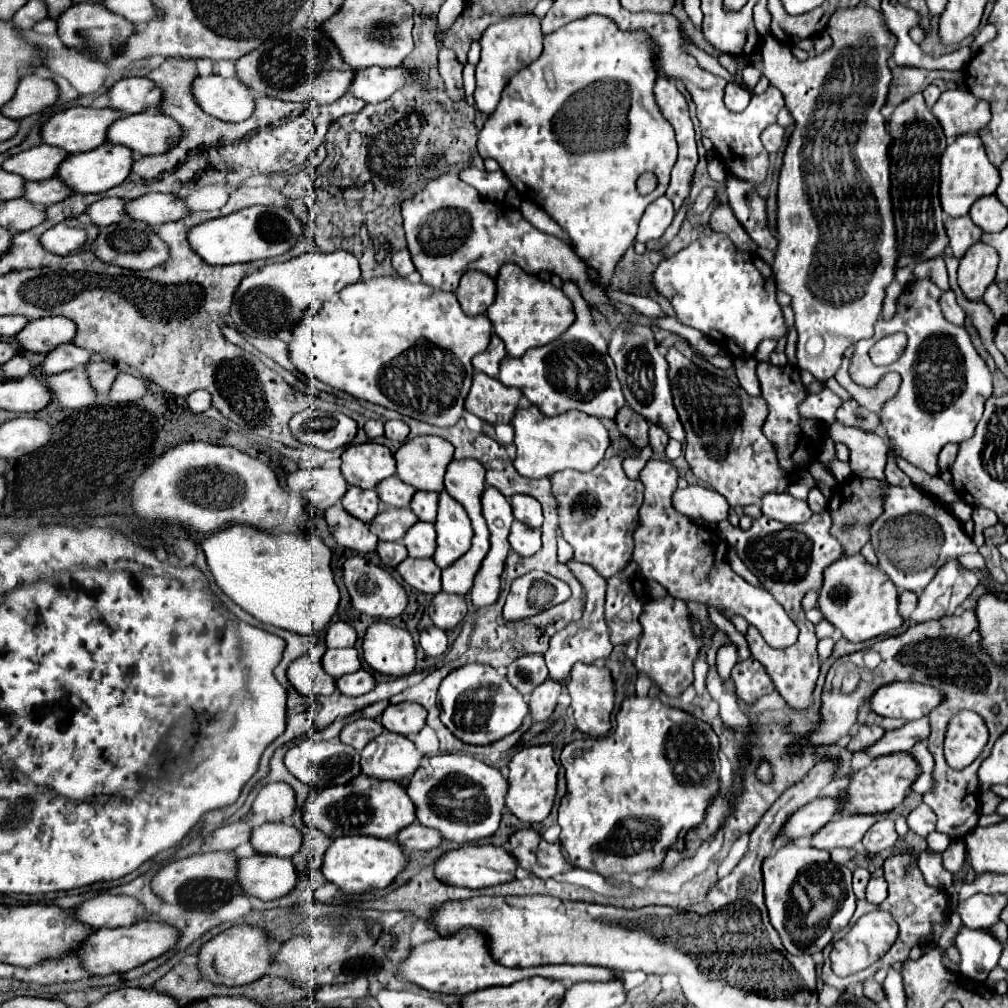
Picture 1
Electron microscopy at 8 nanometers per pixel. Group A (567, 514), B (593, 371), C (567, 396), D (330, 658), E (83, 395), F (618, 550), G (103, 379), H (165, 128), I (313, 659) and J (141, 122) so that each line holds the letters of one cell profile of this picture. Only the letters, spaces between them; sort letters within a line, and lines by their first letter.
A F
B C
D
E
G
H J
I

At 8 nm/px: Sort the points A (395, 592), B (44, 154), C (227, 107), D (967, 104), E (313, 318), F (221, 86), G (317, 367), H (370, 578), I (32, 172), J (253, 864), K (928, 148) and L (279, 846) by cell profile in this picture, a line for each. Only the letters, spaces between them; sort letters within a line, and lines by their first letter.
A H
B I
C F
D
E G
J
K
L

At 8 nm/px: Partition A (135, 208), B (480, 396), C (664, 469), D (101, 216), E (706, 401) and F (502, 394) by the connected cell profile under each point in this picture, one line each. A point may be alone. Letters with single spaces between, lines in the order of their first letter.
A
B F
C
D
E

